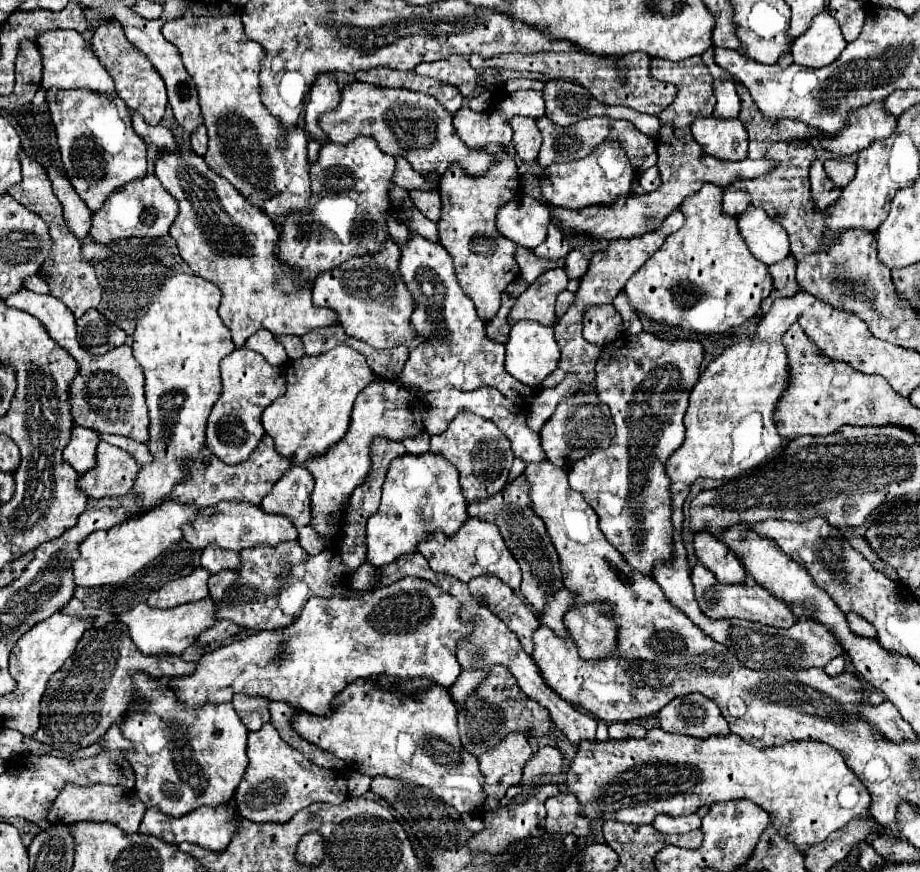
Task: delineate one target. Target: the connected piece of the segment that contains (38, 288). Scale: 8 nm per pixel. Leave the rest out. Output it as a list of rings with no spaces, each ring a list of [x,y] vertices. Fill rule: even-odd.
[[[31,276],[31,278],[27,278],[25,288],[29,288],[31,292],[37,292],[37,294],[49,294],[49,284],[47,284],[41,276]]]

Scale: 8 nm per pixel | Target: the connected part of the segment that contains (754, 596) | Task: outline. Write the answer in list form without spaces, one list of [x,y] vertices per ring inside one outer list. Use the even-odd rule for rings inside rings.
[[[697,564],[691,570],[691,580],[695,586],[695,598],[699,602],[699,608],[703,614],[707,614],[709,618],[743,618],[743,620],[751,620],[751,622],[761,622],[775,628],[789,628],[797,622],[797,618],[793,616],[791,608],[783,602],[777,600],[775,596],[771,596],[765,588],[753,584],[753,586],[725,586],[719,584],[715,580],[715,576],[701,564]]]

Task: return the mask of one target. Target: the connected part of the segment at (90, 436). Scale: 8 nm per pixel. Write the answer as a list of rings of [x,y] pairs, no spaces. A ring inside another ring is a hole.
[[[73,426],[71,442],[63,450],[63,458],[79,472],[87,472],[95,464],[95,448],[99,444],[97,432],[85,430],[81,426]]]

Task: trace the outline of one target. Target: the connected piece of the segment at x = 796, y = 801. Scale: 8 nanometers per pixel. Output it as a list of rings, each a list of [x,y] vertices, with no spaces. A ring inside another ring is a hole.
[[[653,728],[641,740],[581,742],[577,756],[567,770],[567,786],[569,792],[575,794],[583,804],[581,814],[585,814],[589,820],[615,818],[619,822],[631,824],[653,824],[653,818],[657,818],[659,814],[685,816],[697,812],[697,808],[701,806],[747,798],[767,810],[773,818],[773,824],[781,832],[785,832],[787,838],[799,848],[825,840],[831,832],[845,828],[849,820],[871,820],[869,792],[861,784],[861,780],[853,776],[853,770],[849,770],[841,752],[813,740],[787,742],[775,748],[757,748],[737,734],[709,736],[707,740],[699,740]]]

